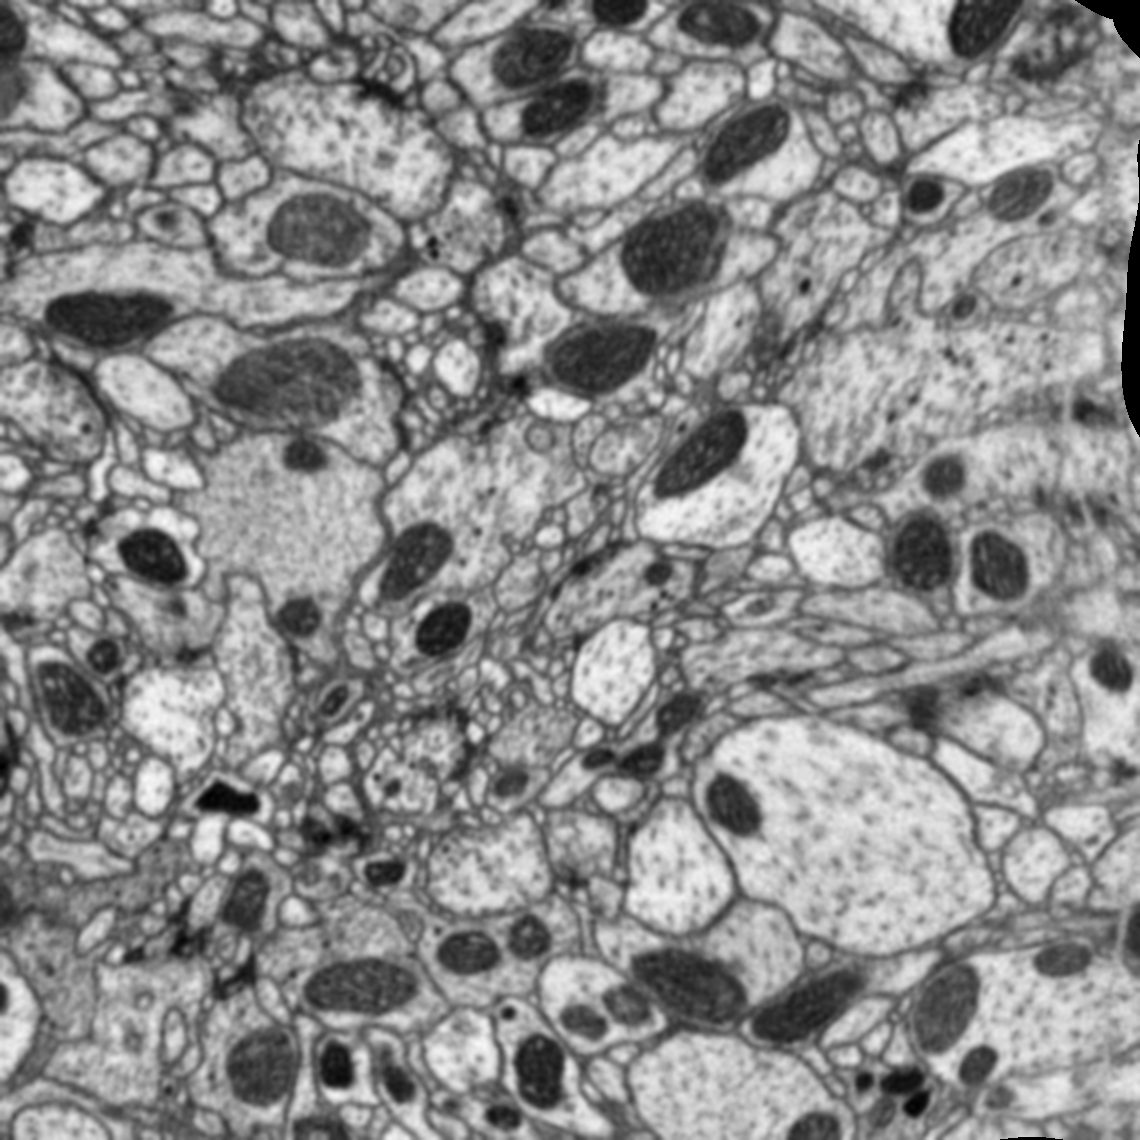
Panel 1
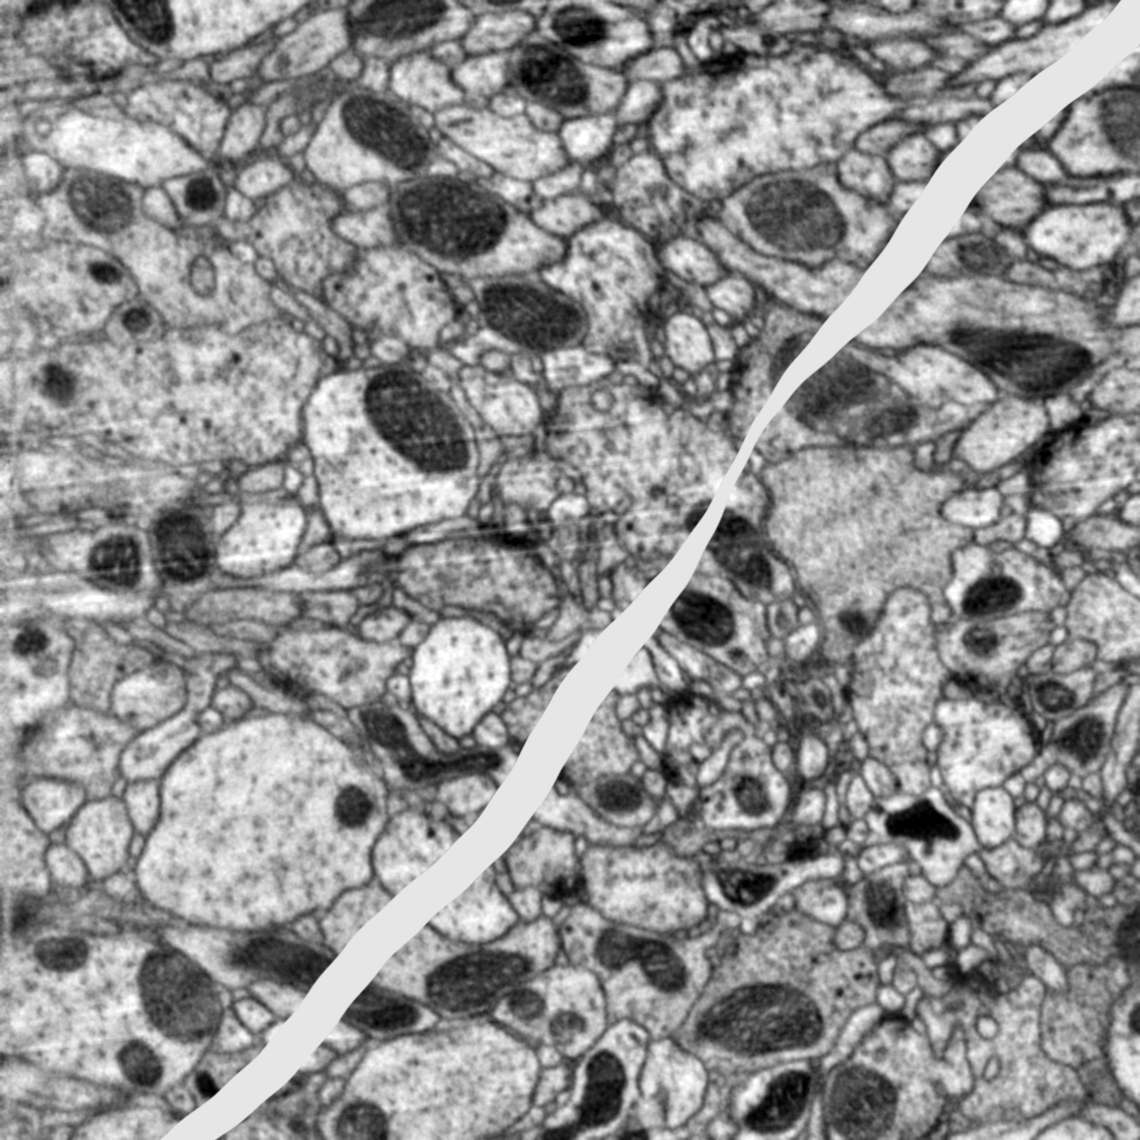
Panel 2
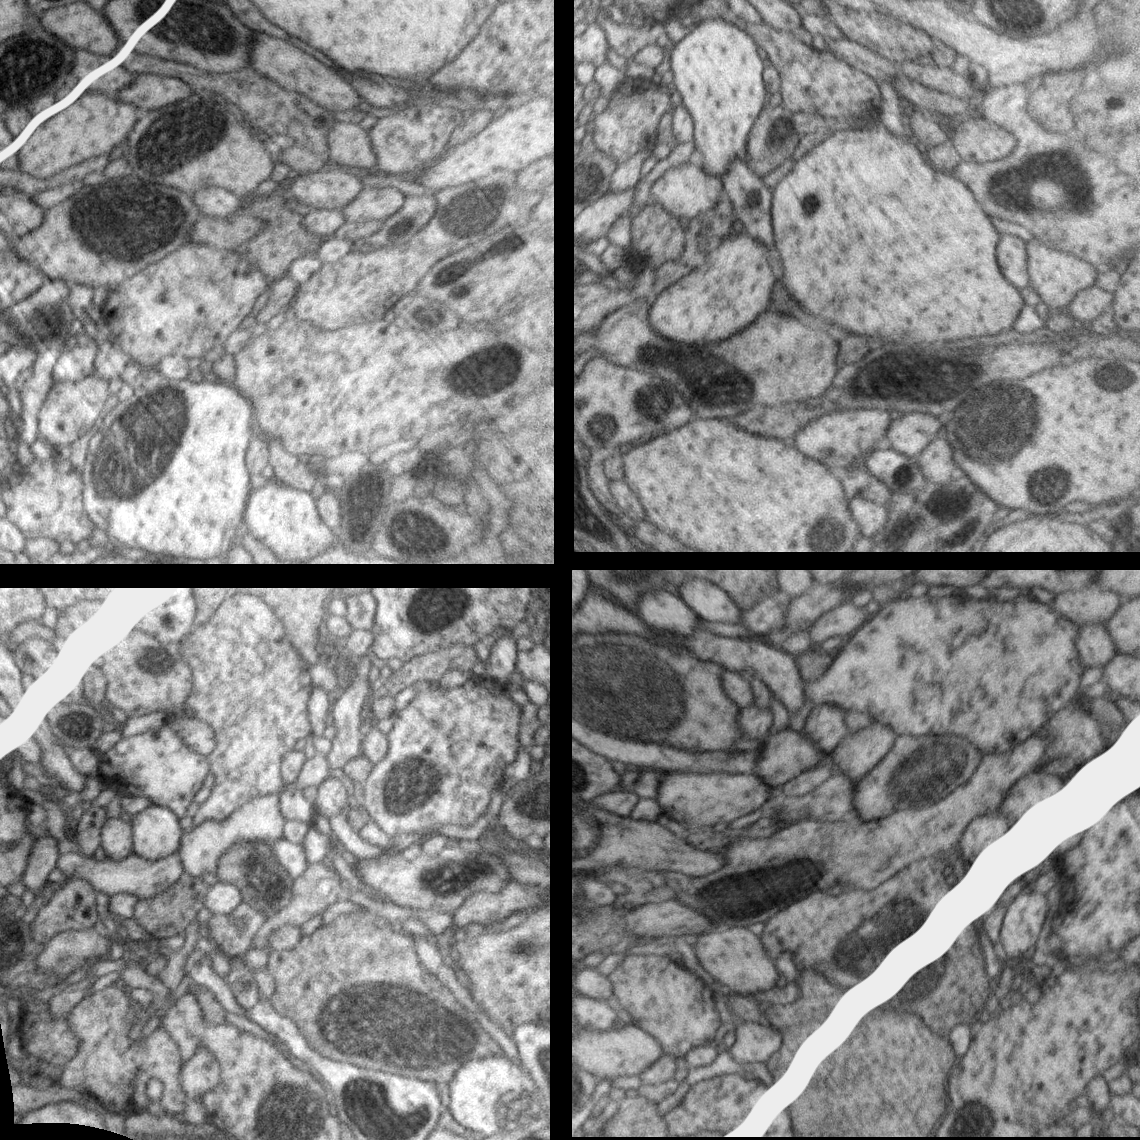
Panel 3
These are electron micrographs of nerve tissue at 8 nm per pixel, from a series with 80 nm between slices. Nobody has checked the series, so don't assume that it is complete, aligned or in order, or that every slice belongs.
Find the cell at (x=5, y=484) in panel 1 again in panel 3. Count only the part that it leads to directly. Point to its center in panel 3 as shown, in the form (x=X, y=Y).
(x=594, y=1016)

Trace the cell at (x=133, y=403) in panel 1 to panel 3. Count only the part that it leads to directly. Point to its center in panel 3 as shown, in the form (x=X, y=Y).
(x=735, y=956)

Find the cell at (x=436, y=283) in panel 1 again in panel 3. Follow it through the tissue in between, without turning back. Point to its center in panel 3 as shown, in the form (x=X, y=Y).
(x=1031, y=797)

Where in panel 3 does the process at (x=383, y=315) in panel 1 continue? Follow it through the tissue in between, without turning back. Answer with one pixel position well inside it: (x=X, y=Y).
(x=980, y=839)

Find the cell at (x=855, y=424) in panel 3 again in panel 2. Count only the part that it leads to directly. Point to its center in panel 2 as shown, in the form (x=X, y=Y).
(x=284, y=1002)

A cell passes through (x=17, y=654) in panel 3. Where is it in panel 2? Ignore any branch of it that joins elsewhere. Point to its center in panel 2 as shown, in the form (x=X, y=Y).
(x=1072, y=655)

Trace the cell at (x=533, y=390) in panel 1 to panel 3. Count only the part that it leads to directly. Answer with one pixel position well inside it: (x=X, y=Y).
(x=1, y=375)

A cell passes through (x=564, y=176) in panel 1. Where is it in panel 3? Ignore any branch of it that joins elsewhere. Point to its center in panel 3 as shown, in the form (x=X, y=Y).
(x=94, y=125)

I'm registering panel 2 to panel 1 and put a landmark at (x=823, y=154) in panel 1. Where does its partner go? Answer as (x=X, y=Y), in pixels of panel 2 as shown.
(x=309, y=150)

